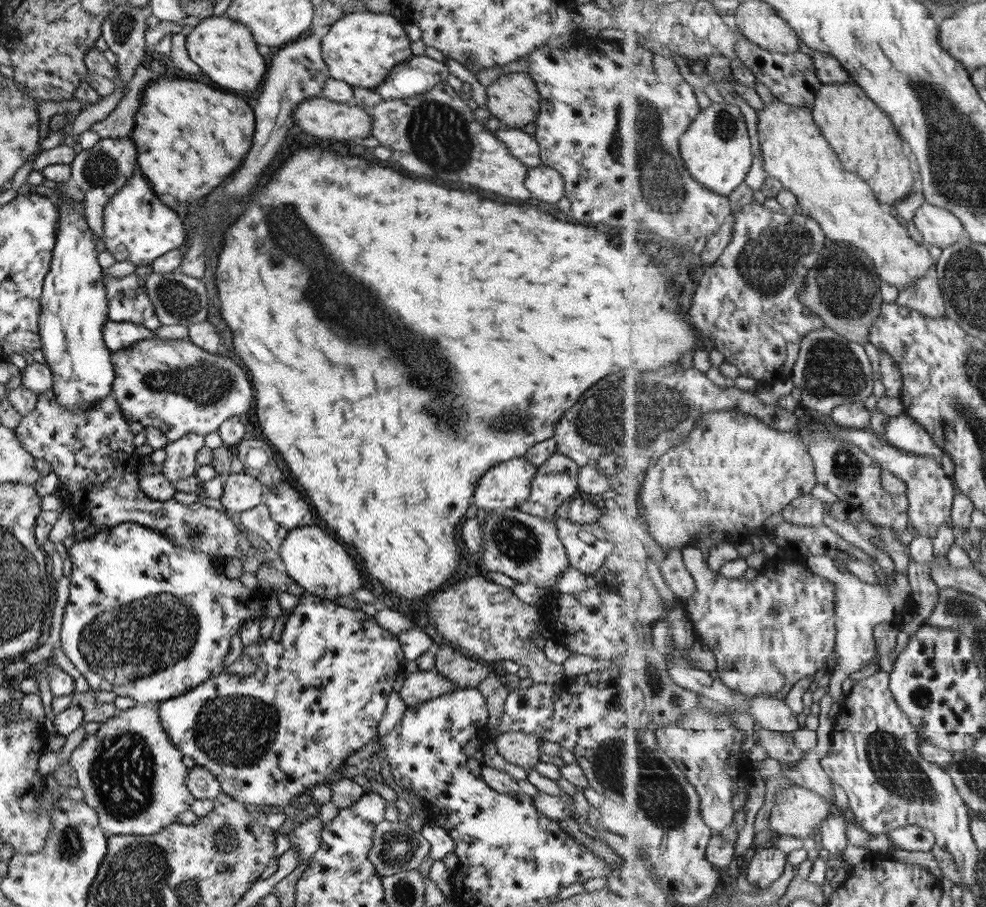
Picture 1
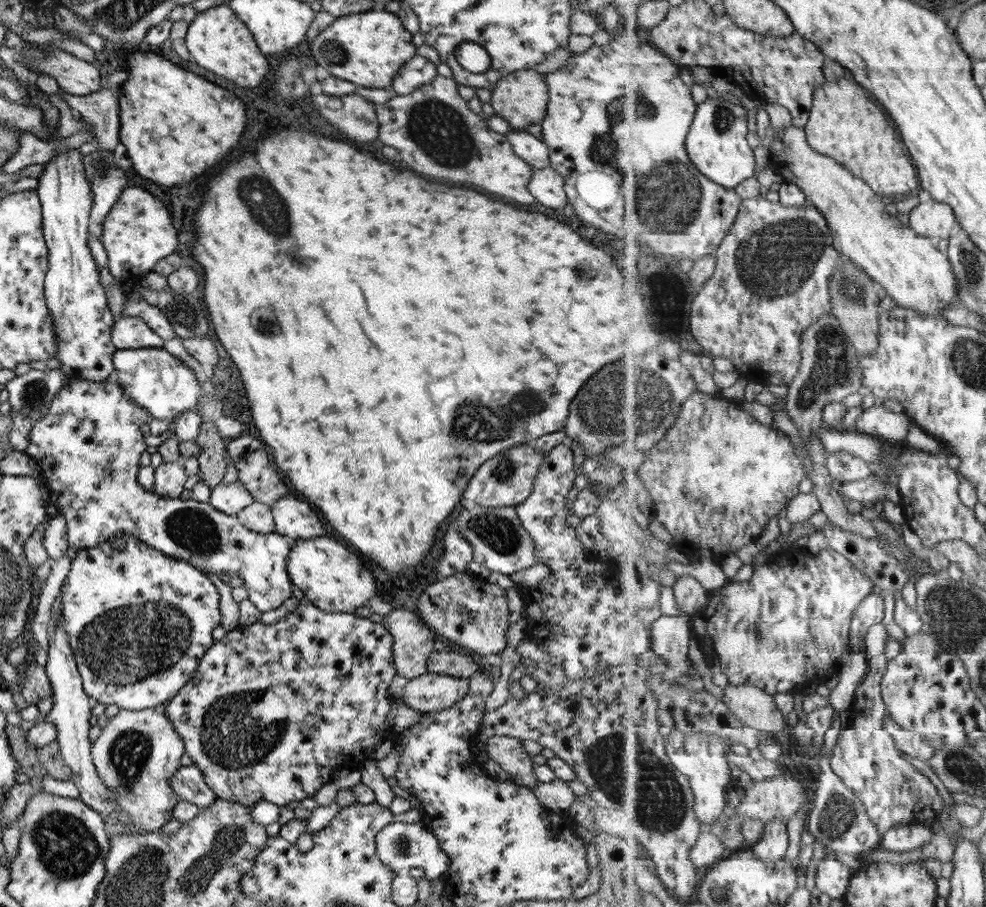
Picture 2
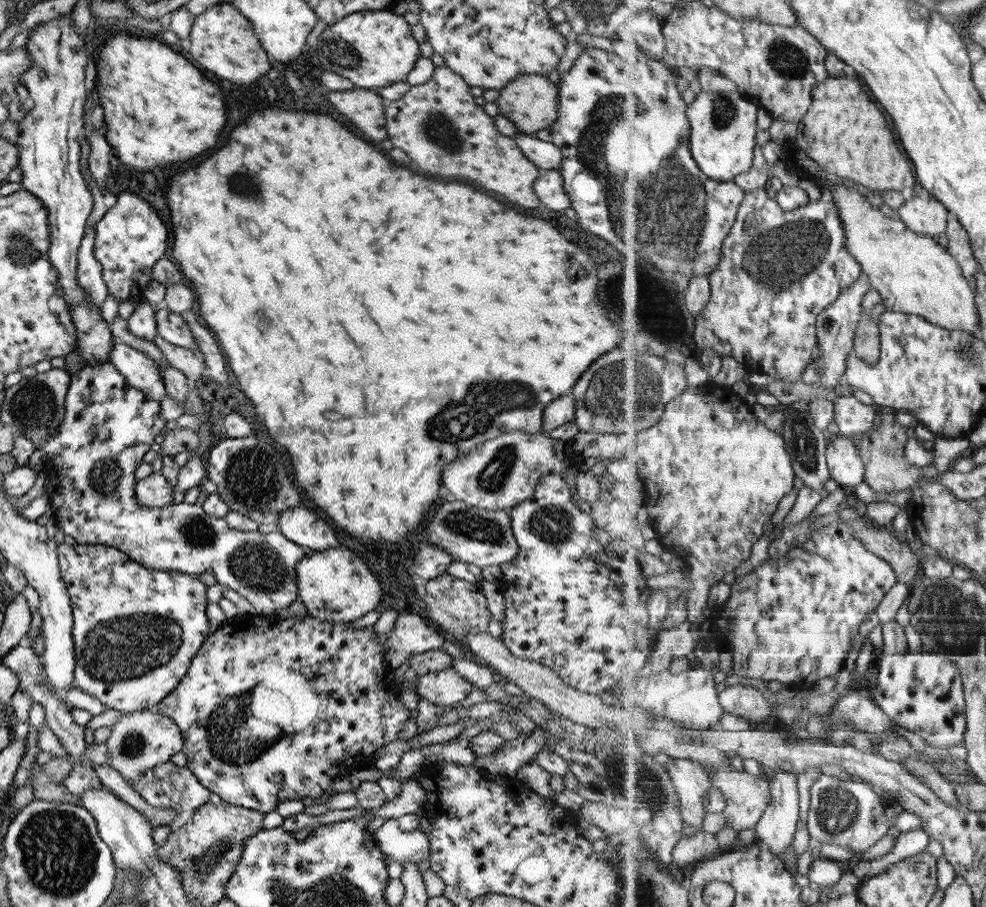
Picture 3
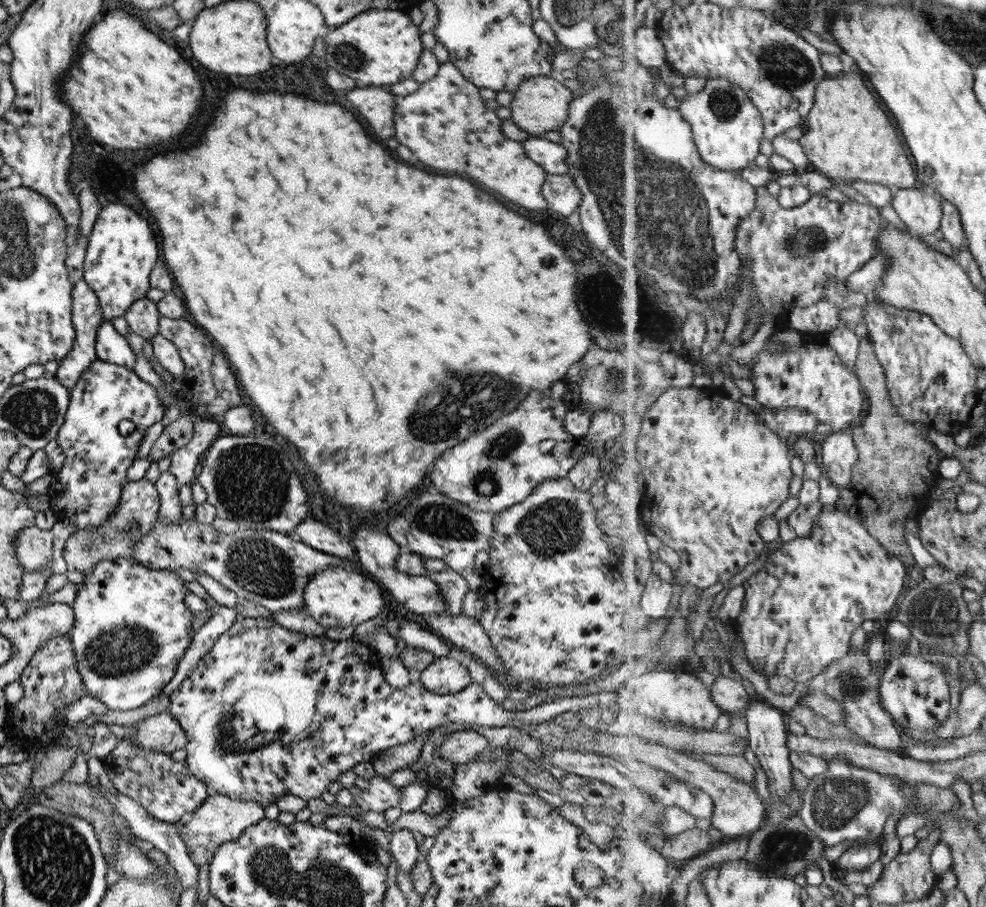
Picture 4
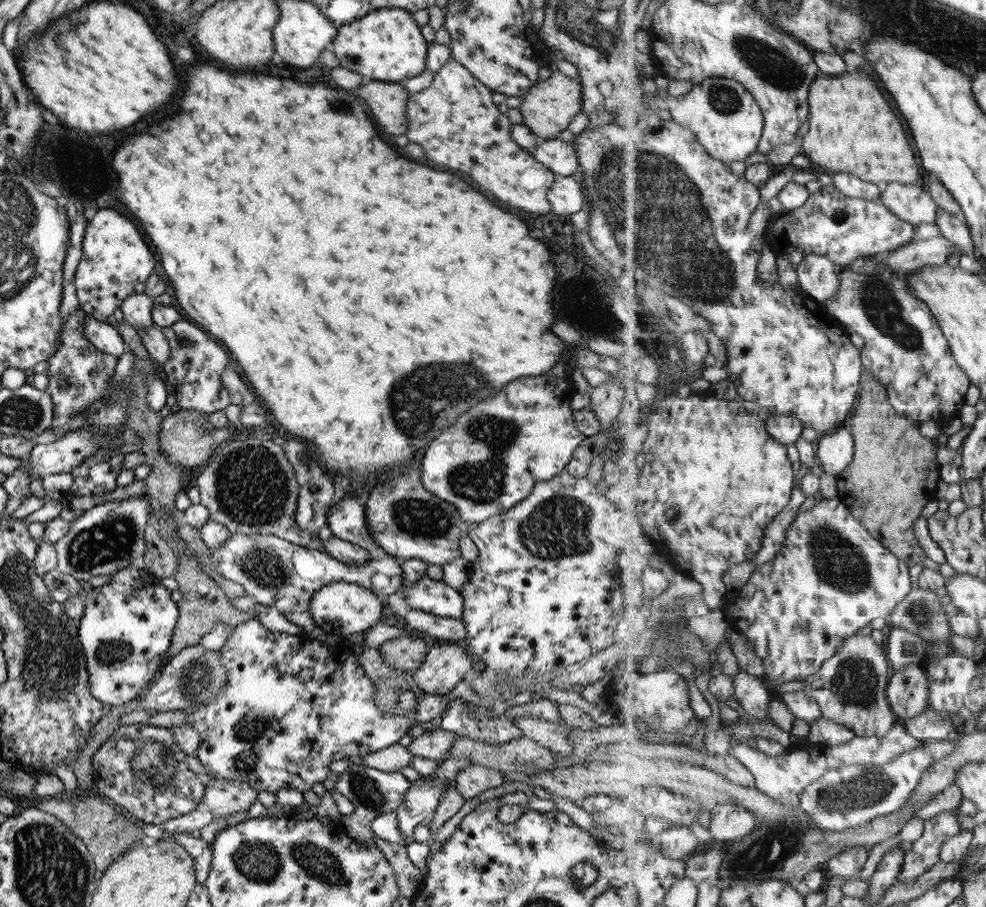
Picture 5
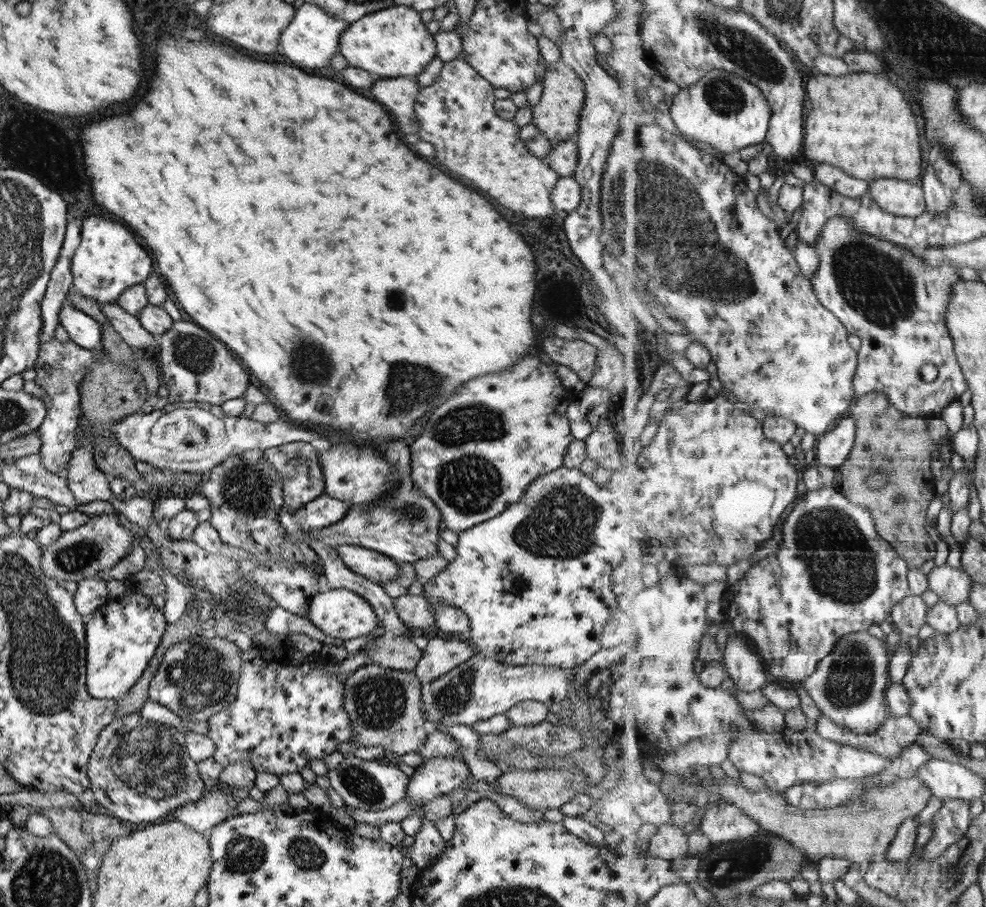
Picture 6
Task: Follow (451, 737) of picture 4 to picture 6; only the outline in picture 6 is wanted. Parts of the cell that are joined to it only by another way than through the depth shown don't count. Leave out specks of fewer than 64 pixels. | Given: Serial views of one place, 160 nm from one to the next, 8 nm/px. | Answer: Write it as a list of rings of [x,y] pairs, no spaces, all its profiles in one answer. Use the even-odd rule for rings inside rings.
[[[370,663],[345,678],[342,709],[346,712],[355,746],[381,746],[393,756],[416,752],[423,744],[427,726],[419,710],[421,684],[413,671],[397,671]]]

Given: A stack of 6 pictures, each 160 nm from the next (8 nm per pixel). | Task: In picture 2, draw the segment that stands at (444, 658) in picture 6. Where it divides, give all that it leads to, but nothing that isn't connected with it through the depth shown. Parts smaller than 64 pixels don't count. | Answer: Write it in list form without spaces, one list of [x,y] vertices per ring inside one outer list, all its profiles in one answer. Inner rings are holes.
[[[424,673],[406,682],[400,699],[421,713],[435,712],[459,702],[468,693],[467,688],[467,679]]]

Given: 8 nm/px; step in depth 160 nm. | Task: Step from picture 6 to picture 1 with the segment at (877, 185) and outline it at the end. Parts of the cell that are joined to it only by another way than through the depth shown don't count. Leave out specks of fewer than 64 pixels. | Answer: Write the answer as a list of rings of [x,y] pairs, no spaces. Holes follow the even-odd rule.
[[[929,202],[917,209],[913,223],[928,246],[949,248],[967,237],[964,225],[953,212]]]

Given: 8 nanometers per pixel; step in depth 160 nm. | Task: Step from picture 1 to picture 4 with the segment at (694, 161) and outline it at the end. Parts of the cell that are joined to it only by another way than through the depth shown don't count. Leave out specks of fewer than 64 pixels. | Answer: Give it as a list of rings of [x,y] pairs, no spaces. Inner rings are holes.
[[[709,79],[704,89],[687,94],[678,106],[685,121],[692,124],[692,133],[703,160],[725,172],[742,172],[759,156],[763,140],[761,112],[745,89],[724,79]]]

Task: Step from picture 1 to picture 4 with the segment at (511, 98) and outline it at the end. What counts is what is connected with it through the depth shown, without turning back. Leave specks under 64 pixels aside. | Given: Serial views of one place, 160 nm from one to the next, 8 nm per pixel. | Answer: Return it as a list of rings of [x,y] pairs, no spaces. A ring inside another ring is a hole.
[[[535,76],[521,82],[512,92],[509,102],[510,121],[523,129],[529,136],[542,136],[549,130],[558,129],[567,121],[567,107],[573,94],[550,76]]]

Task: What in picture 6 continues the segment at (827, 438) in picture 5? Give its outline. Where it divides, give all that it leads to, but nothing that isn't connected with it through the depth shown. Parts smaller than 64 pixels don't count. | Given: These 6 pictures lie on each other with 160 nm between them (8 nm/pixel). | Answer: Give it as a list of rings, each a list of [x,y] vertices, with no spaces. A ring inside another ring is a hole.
[[[851,416],[843,417],[818,440],[815,459],[820,465],[838,468],[849,458],[857,431],[856,420]]]

